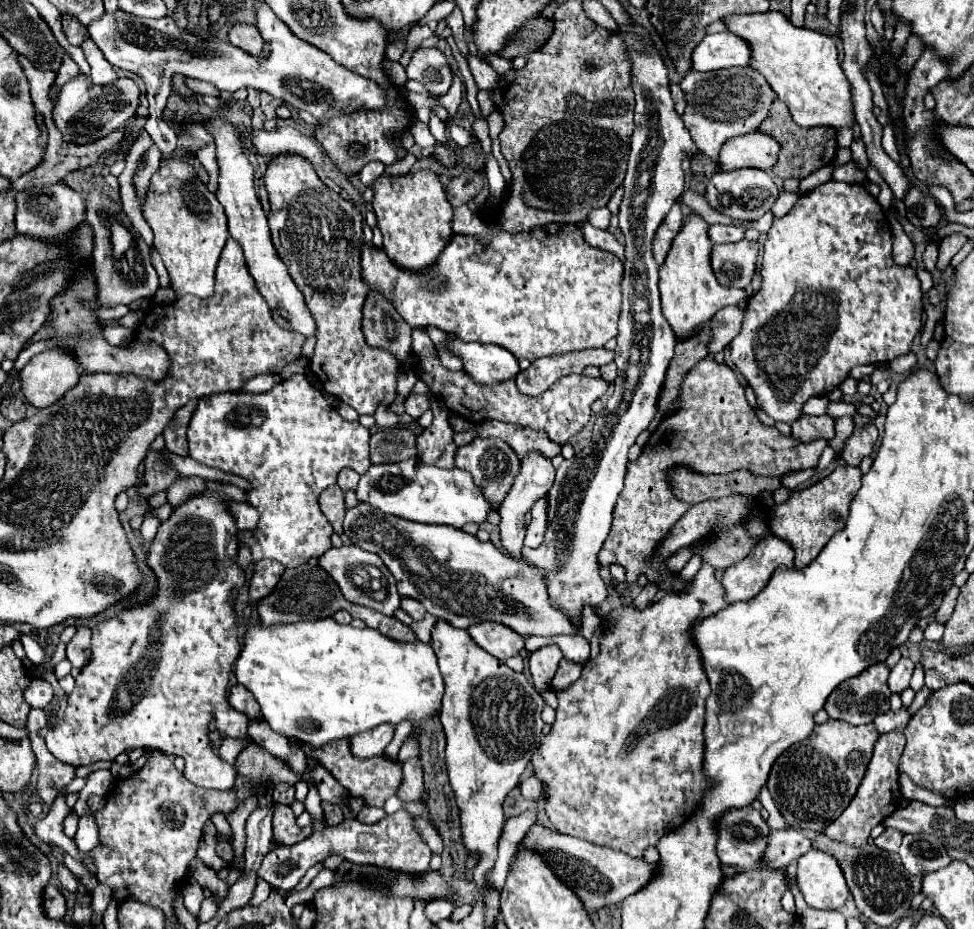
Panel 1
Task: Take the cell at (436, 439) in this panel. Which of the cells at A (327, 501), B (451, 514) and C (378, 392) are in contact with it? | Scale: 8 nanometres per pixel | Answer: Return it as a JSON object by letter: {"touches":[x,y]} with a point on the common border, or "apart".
{"A":"apart","B":{"touches":[433,464]},"C":"apart"}

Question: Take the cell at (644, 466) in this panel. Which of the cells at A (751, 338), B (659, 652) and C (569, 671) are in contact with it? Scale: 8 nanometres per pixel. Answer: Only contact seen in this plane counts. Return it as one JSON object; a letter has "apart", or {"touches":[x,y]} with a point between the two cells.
{"A":{"touches":[733,368]},"B":{"touches":[675,591]},"C":"apart"}

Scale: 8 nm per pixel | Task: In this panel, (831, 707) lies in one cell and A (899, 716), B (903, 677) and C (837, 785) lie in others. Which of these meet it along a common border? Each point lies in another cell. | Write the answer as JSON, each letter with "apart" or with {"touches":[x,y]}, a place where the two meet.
{"A":{"touches":[880,714]},"B":{"touches":[887,684]},"C":{"touches":[849,722]}}

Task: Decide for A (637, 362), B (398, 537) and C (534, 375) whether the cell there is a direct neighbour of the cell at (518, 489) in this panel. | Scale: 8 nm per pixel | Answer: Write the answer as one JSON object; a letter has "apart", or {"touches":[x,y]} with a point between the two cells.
{"A":{"touches":[526,557]},"B":{"touches":[517,561]},"C":"apart"}

